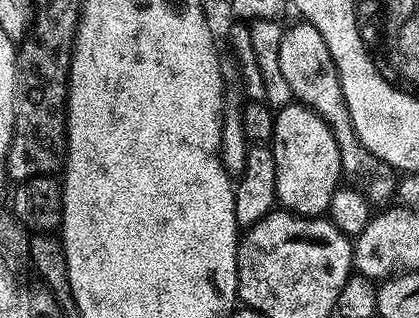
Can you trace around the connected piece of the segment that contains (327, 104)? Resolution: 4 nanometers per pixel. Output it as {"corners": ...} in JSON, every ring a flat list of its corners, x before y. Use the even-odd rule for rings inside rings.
{"corners":[[299,23,290,26,288,24,281,34,278,61,282,68,282,75,289,83,293,97,299,103,314,109,330,126,330,130,338,142,341,169,347,175,349,172,356,179,355,187,363,192,373,205,383,205,393,199,398,183,397,173,389,164,382,162,374,154,370,154,370,150,366,150,366,146,362,146,362,142,354,130,354,122,350,118,346,98,342,94,334,58,326,46,322,34,318,34,318,30,310,23],[383,200,388,201,383,202]]}

